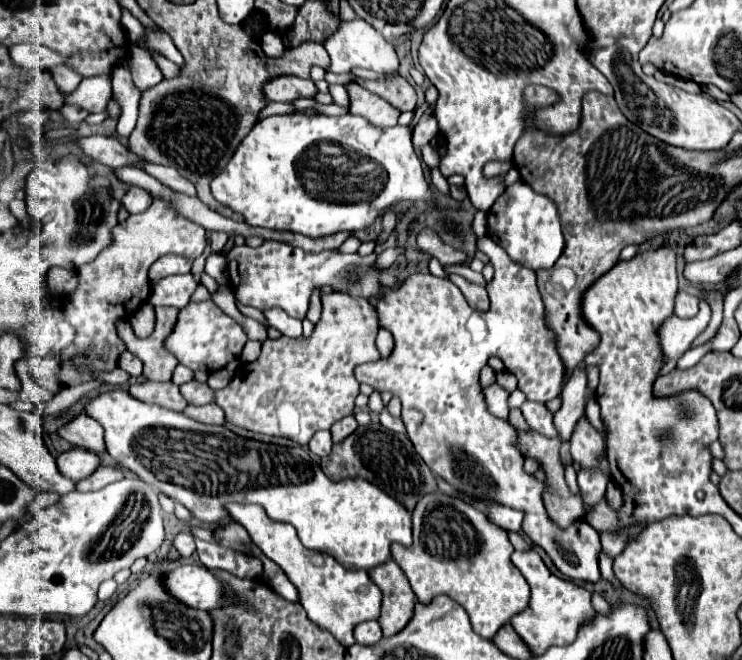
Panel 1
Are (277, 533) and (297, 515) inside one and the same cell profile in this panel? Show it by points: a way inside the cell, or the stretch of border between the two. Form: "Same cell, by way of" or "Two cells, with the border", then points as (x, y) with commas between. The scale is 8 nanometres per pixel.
Two cells, with the border (232, 503), (251, 503), (262, 506), (271, 520), (292, 524), (296, 528), (305, 548), (323, 552), (323, 554), (333, 557)

